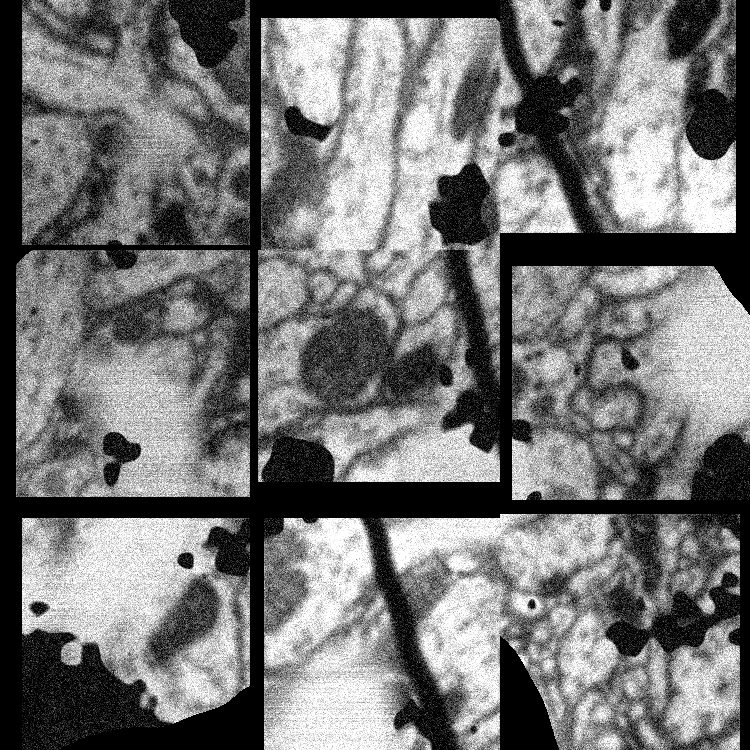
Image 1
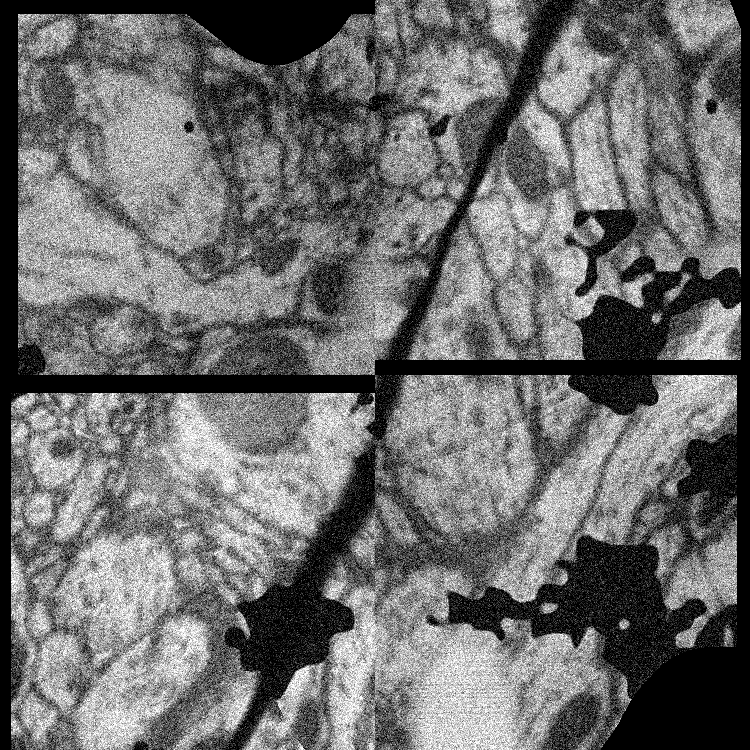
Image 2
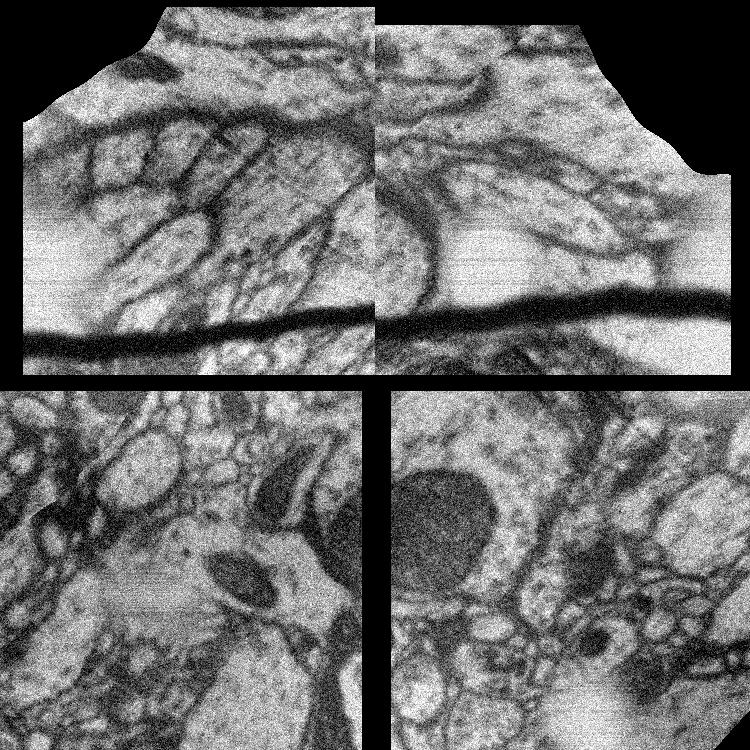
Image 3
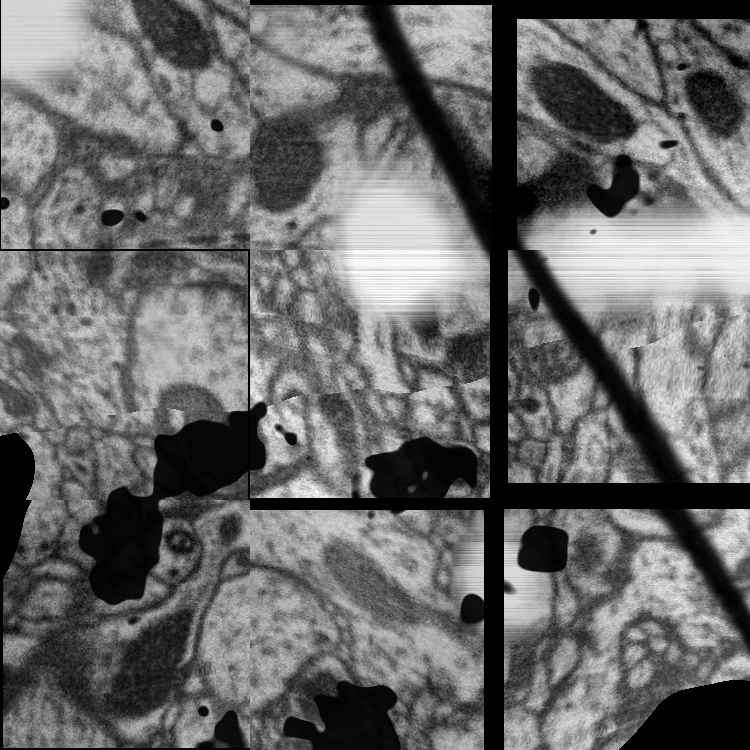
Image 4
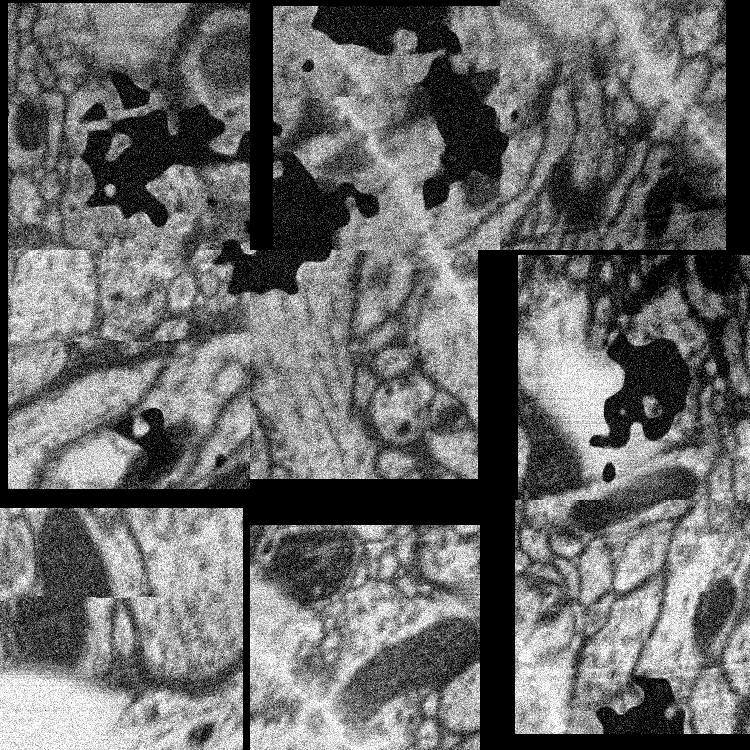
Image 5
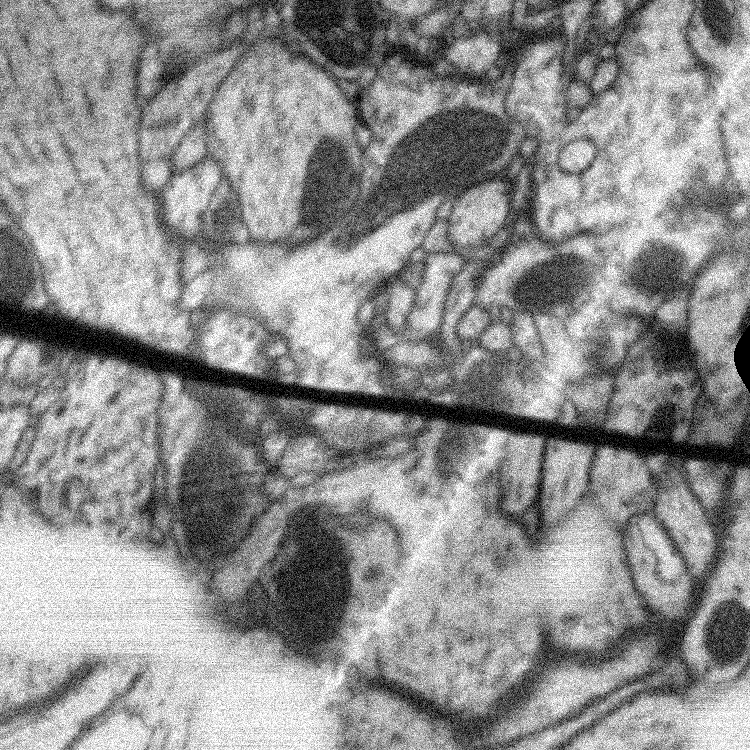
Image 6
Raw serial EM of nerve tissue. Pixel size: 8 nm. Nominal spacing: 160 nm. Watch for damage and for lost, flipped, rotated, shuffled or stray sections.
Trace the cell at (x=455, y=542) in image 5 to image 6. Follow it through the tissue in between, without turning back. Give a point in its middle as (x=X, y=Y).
(x=475, y=55)

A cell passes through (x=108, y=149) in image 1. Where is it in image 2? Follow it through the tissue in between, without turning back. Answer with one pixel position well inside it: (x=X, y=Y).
(x=205, y=265)

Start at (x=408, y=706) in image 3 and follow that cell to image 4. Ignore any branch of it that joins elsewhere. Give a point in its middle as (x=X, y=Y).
(x=172, y=549)

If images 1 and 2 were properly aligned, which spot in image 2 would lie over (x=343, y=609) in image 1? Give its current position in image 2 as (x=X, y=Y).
(x=347, y=399)

